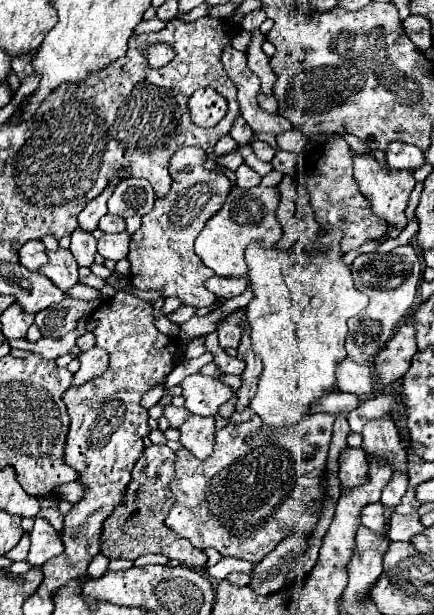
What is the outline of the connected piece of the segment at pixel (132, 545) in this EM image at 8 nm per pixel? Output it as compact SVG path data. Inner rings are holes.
M149 445L143 449L139 461L133 467L133 479L125 493L125 503L119 505L113 515L105 521L101 533L101 555L107 559L131 559L145 553L161 553L169 559L177 559L181 565L191 569L203 569L207 563L207 555L193 547L187 539L179 537L173 529L165 525L165 517L175 503L175 495L169 489L175 453L167 445Z

